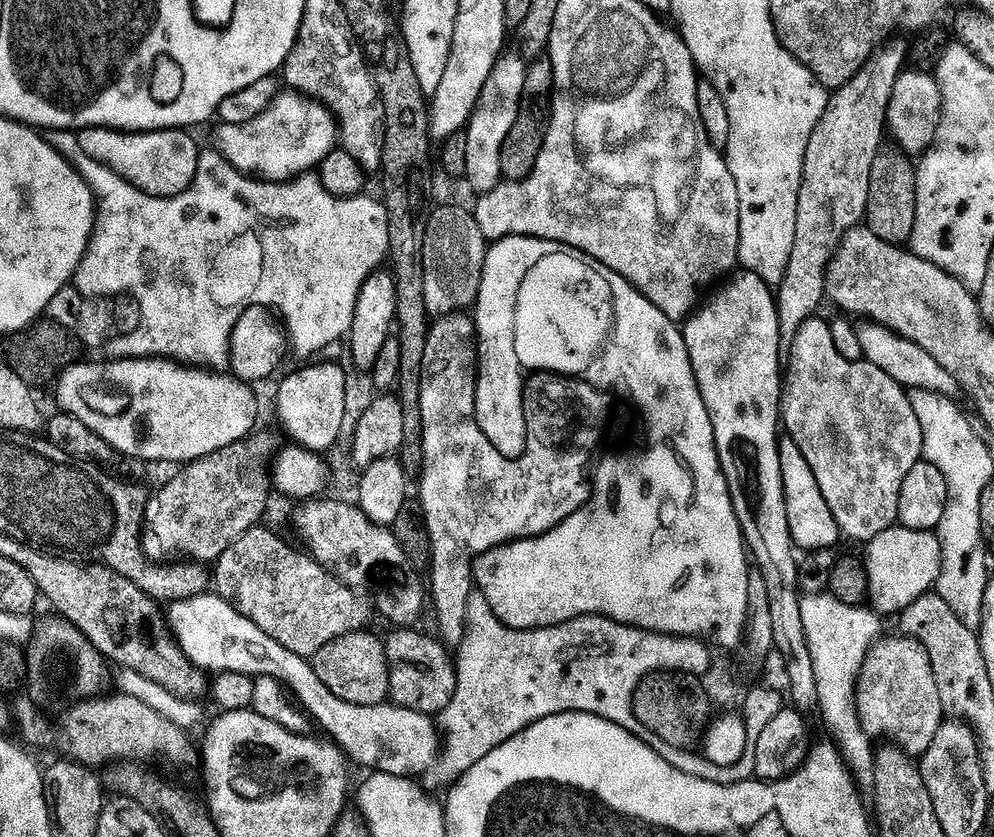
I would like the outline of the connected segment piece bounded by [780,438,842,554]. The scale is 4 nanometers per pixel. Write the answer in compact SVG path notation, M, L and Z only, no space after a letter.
M787 438L780 441L780 461L793 545L797 549L805 548L805 553L808 554L817 550L835 549L835 544L842 540L842 533L834 514L830 514L830 506L826 506L826 498L822 498L822 490L818 490L818 478L814 478L810 462L802 458L802 450L798 450L798 446L794 446L794 442Z

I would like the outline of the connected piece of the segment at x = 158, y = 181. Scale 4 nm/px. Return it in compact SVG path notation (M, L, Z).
M86 128L79 131L78 144L85 159L110 166L115 173L158 198L182 194L198 174L201 145L196 145L191 131L163 128L157 132L126 132L115 128Z

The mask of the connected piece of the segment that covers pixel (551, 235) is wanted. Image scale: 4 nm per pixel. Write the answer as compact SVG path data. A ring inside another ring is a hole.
M643 75L639 80L644 86L644 92L654 100L654 130L650 130L650 114L648 114L648 134L654 132L654 140L644 138L638 132L638 100L628 92L623 93L621 96L608 96L604 99L584 98L579 103L576 96L564 96L551 105L550 118L546 120L546 127L542 132L540 153L532 173L521 180L504 180L497 184L495 188L483 193L479 197L480 201L477 202L476 208L474 207L474 215L478 222L478 230L482 230L485 240L495 242L505 240L507 236L529 236L535 240L549 240L550 242L560 243L579 255L581 260L600 265L606 271L612 271L614 275L620 275L626 282L630 282L630 286L634 286L634 290L638 290L654 306L658 306L658 310L662 310L662 314L666 314L674 322L683 322L692 315L694 309L701 303L705 293L717 282L723 281L737 267L740 259L740 199L738 198L738 186L734 174L730 174L727 159L722 155L721 149L719 152L712 145L712 140L708 137L708 128L704 125L703 118L700 117L701 85L697 83L694 86L686 86L676 96L676 106L674 108L656 112L656 94L652 94L648 90L646 78ZM568 108L576 108L575 116L568 116ZM568 124L572 124L572 136L568 136ZM568 140L572 140L572 144L575 144L575 152L578 153L578 156L568 156L568 152L572 152L572 148L568 148ZM572 168L580 168L580 172L576 172L576 176L572 176Z

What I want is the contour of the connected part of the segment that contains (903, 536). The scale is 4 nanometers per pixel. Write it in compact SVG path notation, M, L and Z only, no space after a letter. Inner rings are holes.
M893 526L878 534L878 538L867 541L866 548L868 553L863 553L862 559L868 575L868 600L873 613L893 617L903 614L918 598L929 595L937 587L943 552L935 531Z

